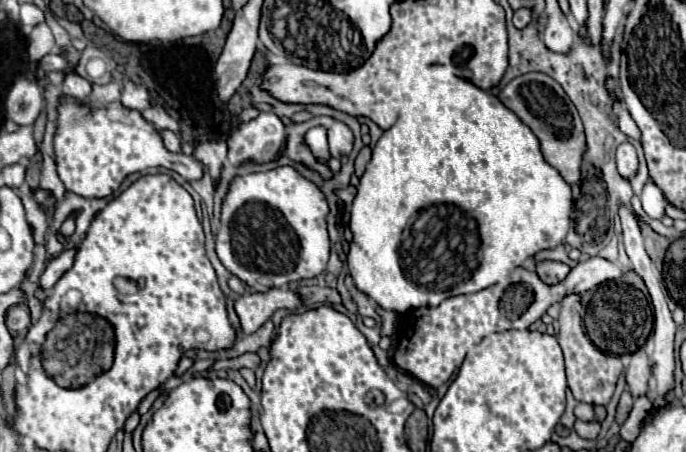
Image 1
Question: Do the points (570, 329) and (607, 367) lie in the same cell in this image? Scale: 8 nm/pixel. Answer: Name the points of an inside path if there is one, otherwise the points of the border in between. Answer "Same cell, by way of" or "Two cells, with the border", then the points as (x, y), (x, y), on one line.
Same cell, by way of (587, 350)

